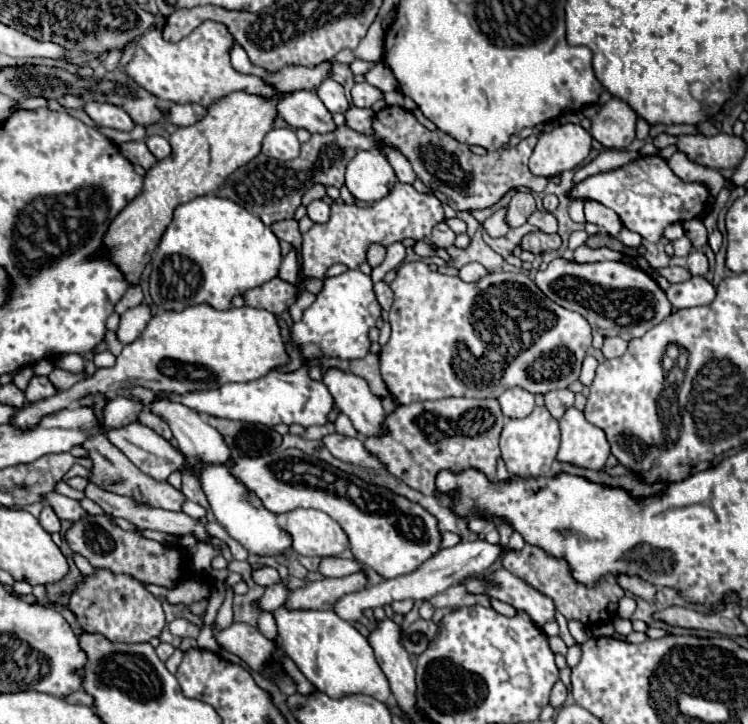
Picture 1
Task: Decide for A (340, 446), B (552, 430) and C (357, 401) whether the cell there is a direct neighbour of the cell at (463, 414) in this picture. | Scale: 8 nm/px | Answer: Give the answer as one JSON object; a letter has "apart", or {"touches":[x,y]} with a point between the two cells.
{"A":{"touches":[372,455]},"B":{"touches":[499,438]},"C":{"touches":[380,431]}}

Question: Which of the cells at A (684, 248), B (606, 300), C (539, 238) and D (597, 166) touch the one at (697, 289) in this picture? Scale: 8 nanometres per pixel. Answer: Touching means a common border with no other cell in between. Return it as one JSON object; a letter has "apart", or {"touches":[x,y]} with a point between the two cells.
{"A":"apart","B":{"touches":[669,300]},"C":"apart","D":"apart"}

